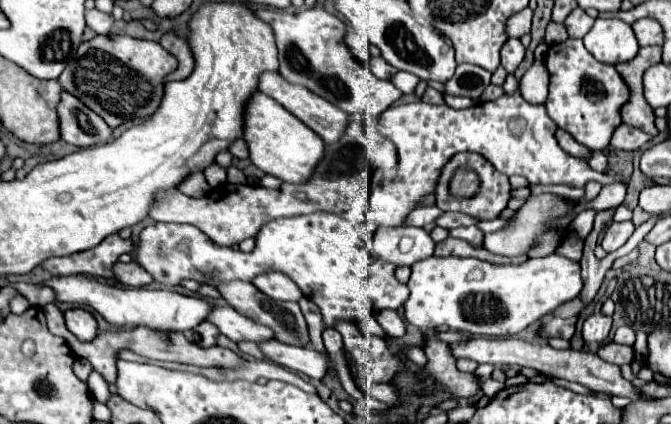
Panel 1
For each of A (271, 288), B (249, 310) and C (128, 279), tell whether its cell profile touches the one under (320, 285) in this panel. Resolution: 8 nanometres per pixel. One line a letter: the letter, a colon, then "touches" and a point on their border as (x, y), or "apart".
A: touches (286, 275)
B: touches (232, 281)
C: touches (143, 270)

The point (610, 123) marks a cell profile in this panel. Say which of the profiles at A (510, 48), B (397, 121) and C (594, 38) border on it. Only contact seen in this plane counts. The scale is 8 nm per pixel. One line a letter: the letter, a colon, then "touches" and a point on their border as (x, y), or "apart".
A: apart
B: touches (550, 116)
C: touches (593, 55)

